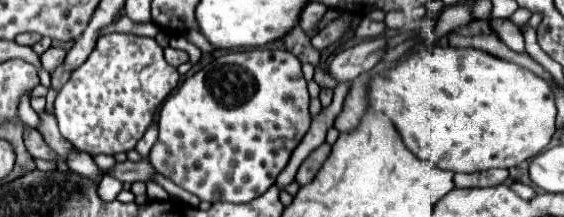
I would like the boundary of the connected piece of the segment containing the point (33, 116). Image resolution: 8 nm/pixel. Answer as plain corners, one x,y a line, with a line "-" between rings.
24,92
20,102
18,102
18,116
28,124
28,126
38,126
38,114
30,106
30,92

